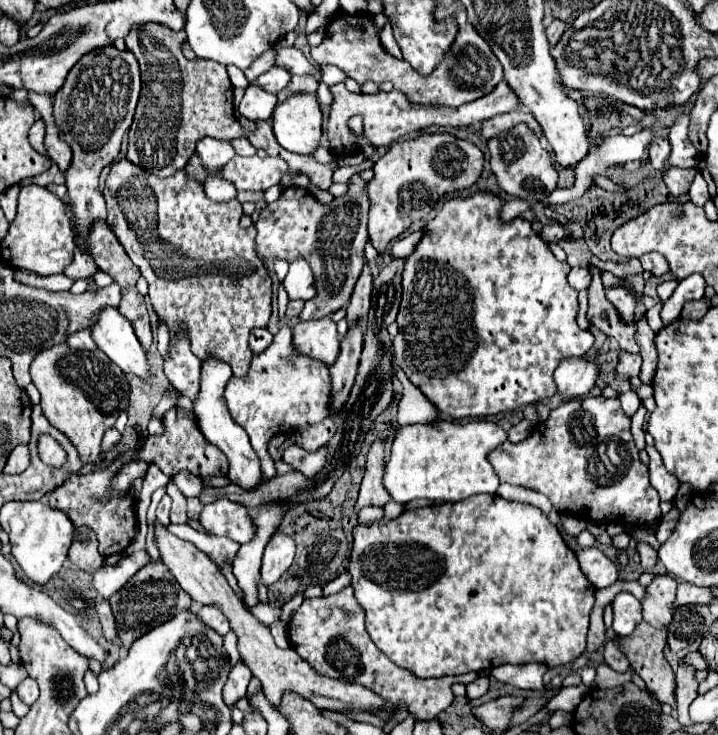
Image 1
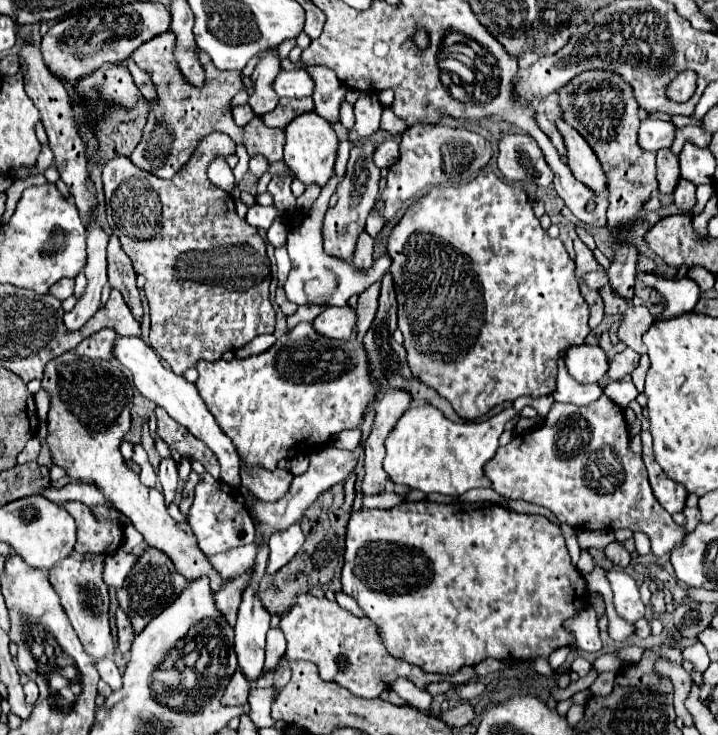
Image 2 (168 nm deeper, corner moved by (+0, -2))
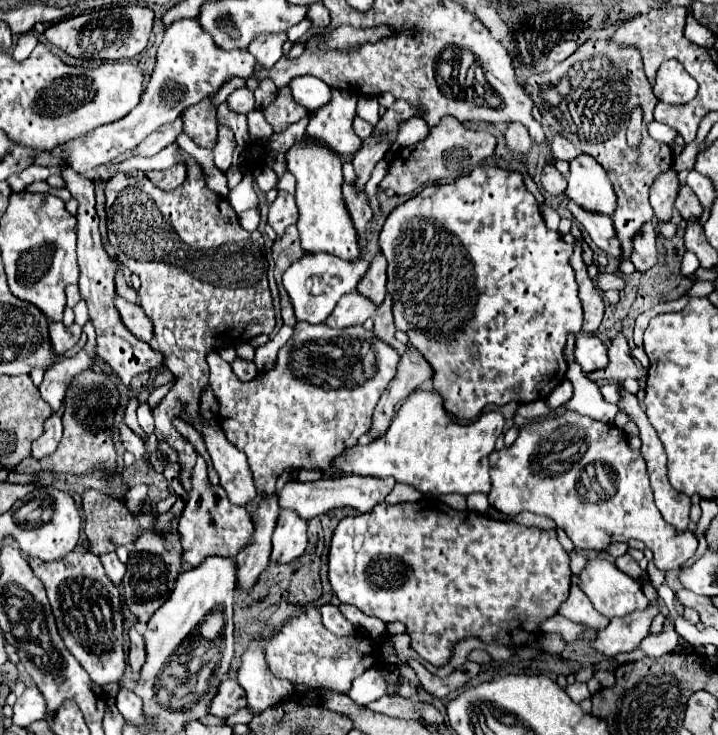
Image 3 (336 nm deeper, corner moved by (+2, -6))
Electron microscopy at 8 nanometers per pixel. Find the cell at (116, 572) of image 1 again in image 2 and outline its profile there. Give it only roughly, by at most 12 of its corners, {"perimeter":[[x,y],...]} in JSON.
{"perimeter":[[117,549],[105,559],[103,571],[109,587],[121,587],[137,561]]}

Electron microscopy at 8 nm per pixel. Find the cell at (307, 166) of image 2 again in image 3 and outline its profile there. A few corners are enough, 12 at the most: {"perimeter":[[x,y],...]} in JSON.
{"perimeter":[[315,139],[287,151],[301,247],[357,259],[341,157]]}

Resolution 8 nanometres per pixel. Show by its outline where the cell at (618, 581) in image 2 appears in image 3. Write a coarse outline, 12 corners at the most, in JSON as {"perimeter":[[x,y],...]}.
{"perimeter":[[591,559],[579,589],[607,619],[649,605],[641,585]]}

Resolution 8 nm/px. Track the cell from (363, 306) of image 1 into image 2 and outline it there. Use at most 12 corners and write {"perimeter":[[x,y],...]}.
{"perimeter":[[357,237],[353,263],[369,269],[373,263],[373,237]]}

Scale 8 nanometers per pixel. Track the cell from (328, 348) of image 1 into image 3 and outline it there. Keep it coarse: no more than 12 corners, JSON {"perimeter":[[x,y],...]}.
{"perimeter":[[357,291],[339,299],[325,325],[363,325],[375,305]]}

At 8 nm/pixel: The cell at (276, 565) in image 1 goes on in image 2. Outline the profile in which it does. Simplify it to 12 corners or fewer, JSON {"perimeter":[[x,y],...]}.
{"perimeter":[[299,523],[269,537],[267,573],[295,557],[305,535]]}

